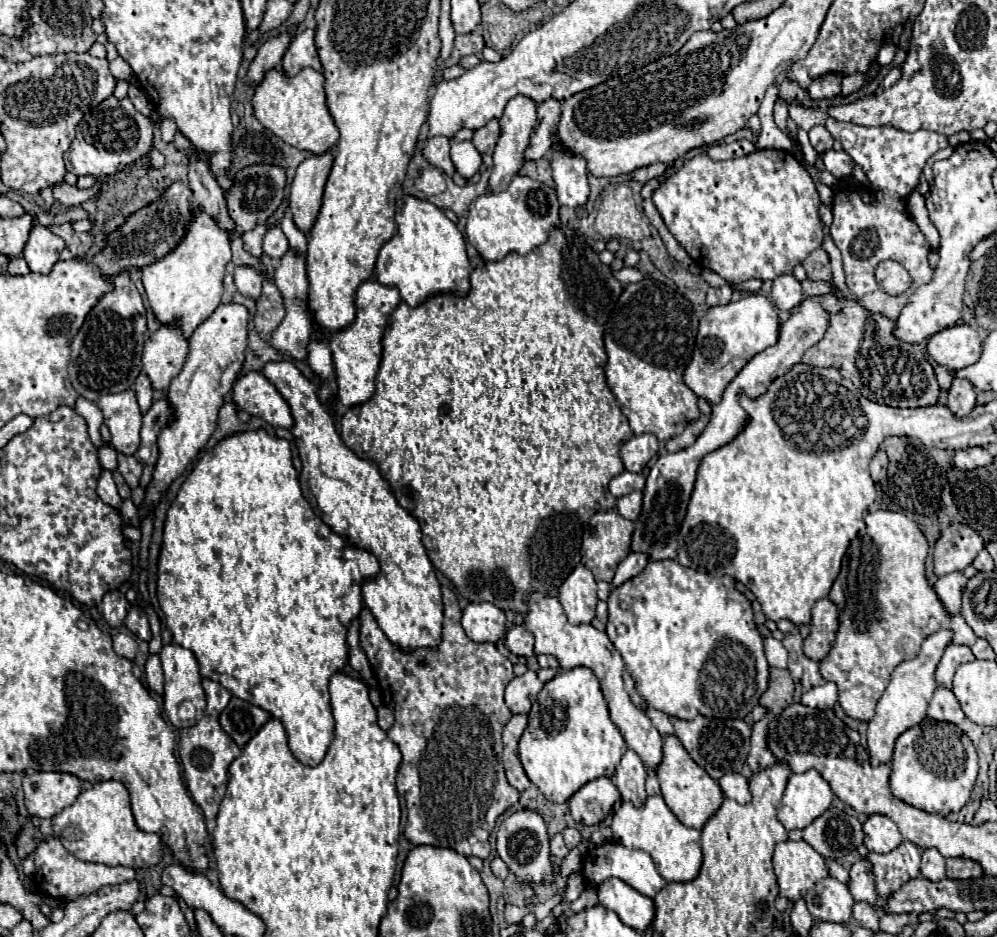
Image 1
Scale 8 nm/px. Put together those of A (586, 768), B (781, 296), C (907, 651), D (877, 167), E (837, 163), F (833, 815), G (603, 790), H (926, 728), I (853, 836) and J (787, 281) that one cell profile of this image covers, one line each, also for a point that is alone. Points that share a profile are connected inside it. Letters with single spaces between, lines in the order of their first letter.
A
B J
C
D
E
F I
G
H

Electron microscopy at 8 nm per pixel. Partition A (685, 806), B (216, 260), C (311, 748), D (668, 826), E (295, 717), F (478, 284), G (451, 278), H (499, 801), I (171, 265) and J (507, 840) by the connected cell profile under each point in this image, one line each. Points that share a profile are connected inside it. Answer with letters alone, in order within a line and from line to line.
A
B I
C E
D
F
G
H
J

